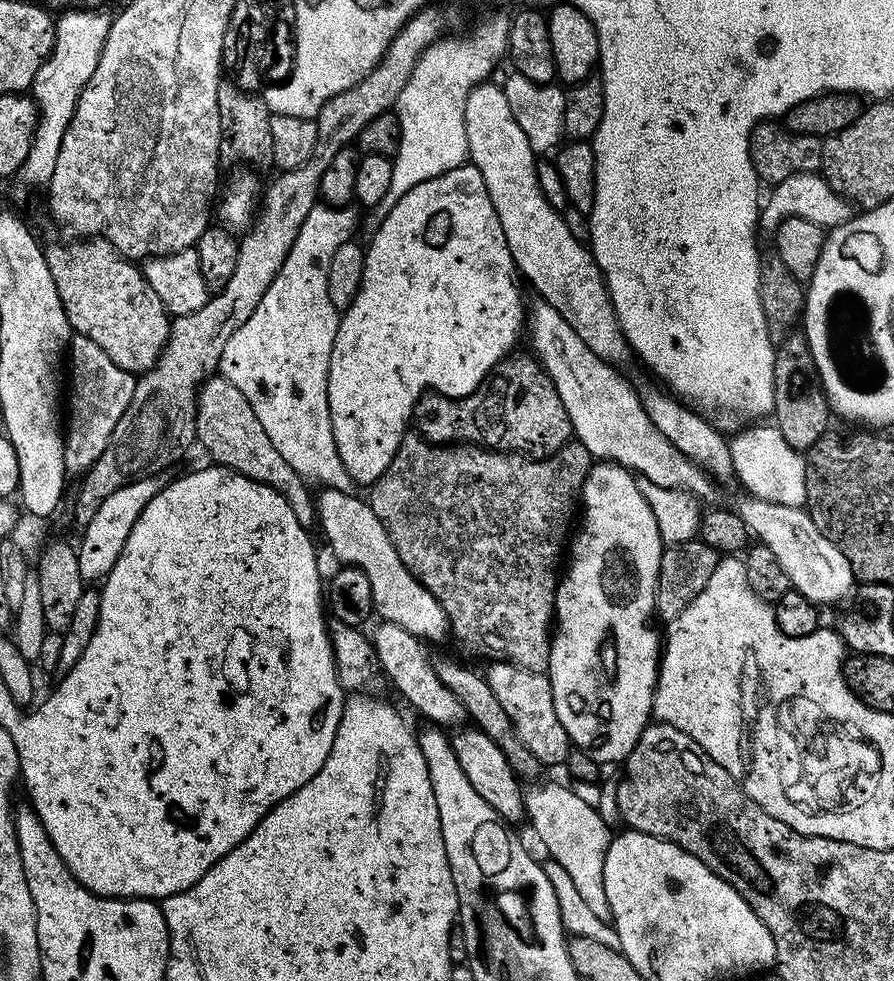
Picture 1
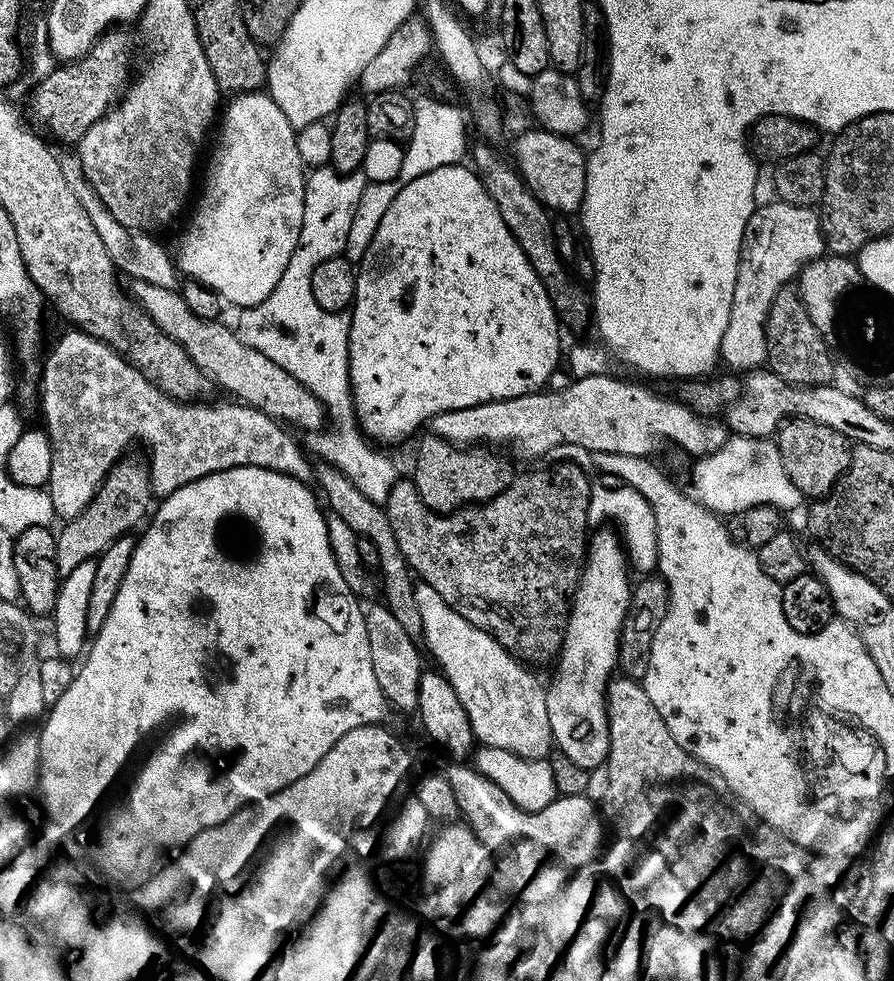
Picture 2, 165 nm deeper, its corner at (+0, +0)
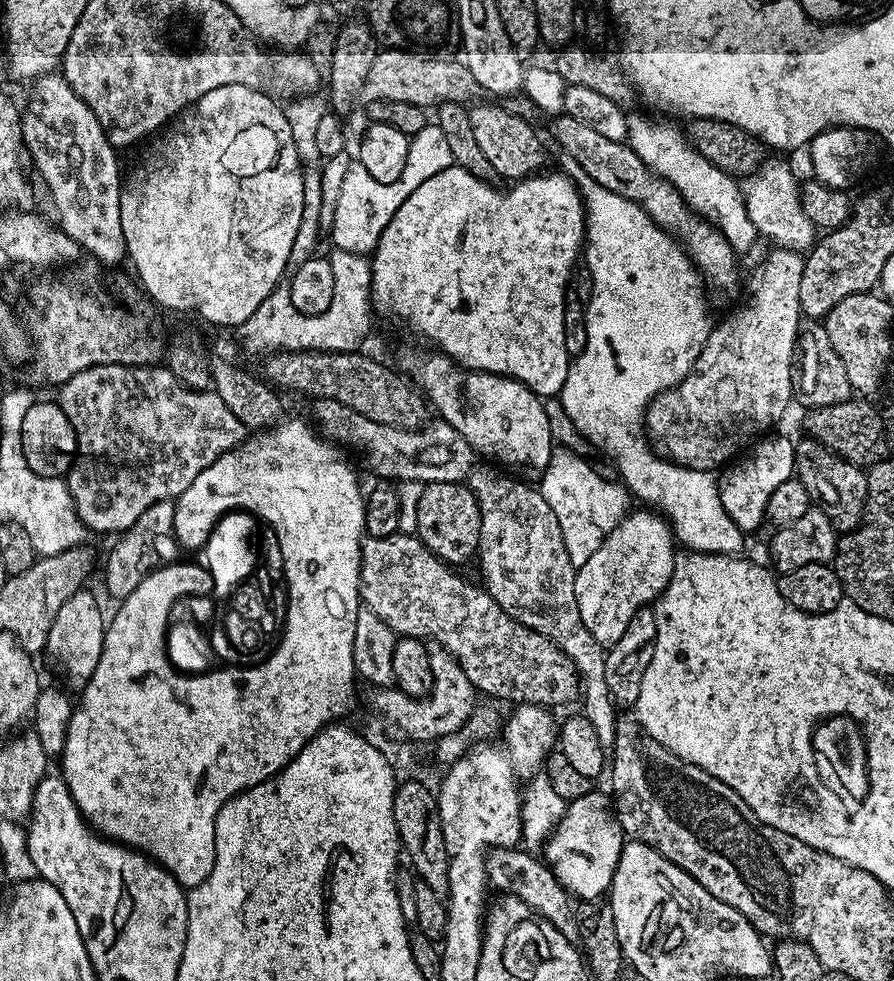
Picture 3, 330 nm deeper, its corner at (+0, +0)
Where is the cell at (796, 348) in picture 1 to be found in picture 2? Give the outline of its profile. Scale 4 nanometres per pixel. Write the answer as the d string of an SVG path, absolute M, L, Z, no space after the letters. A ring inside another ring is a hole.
M785 420L774 433L774 441L780 452L782 466L804 498L819 498L840 481L841 474L850 466L852 448L850 441L838 430L809 420Z

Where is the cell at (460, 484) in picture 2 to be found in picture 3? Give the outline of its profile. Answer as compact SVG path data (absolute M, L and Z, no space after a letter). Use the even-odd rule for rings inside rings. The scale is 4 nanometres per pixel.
M467 483L426 484L418 502L415 535L439 560L449 566L461 566L477 555L480 546L480 504Z

